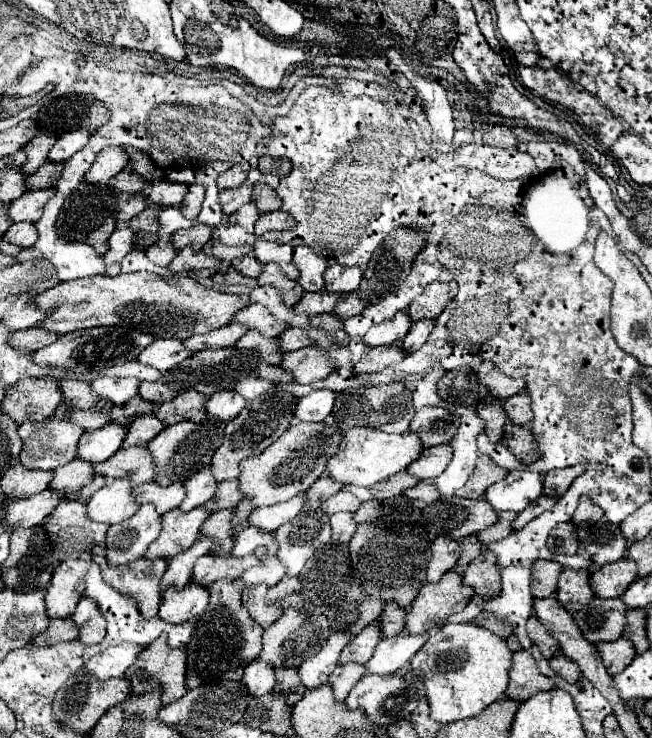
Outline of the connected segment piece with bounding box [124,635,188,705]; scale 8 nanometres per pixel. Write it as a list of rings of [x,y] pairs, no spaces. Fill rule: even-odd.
[[[160,635],[152,645],[146,647],[146,651],[140,653],[138,661],[126,671],[124,677],[130,683],[130,691],[138,693],[138,695],[140,693],[150,693],[160,683],[160,687],[164,689],[164,693],[162,693],[162,705],[178,701],[188,691],[186,689],[186,675],[184,675],[184,667],[186,667],[184,659],[186,659],[184,649],[172,649],[172,647],[168,647],[166,635]]]

